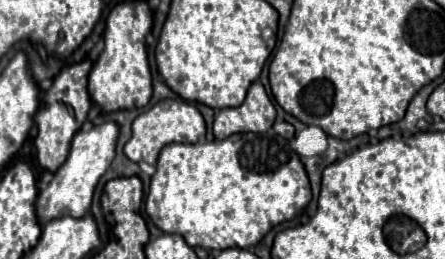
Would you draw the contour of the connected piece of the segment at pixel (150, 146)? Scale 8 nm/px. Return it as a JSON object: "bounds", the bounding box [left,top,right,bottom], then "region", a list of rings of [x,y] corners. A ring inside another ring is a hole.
{"bounds":[123,98,207,176],"region":[[[167,98],[167,100],[157,102],[151,110],[147,110],[147,112],[143,112],[135,118],[131,140],[125,144],[123,150],[125,150],[127,158],[131,158],[133,162],[139,164],[142,172],[152,176],[156,171],[145,171],[145,163],[155,167],[159,152],[165,144],[171,144],[171,142],[197,142],[197,138],[205,136],[205,132],[207,132],[207,126],[205,126],[203,114],[191,102]]]}

